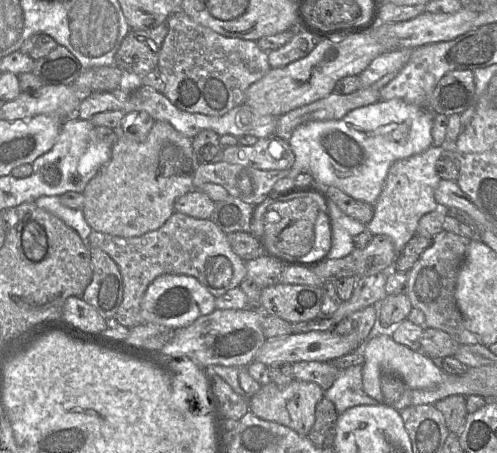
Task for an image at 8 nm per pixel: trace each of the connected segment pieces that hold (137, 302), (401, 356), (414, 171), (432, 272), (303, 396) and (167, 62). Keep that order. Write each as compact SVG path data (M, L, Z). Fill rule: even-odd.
M175 211L157 230L136 237L113 236L93 230L87 244L108 254L119 268L123 299L114 318L128 328L141 323L142 298L148 286L161 275L192 276L215 297L238 287L246 278L246 262L232 250L227 234L210 218L197 219Z
M380 335L373 339L367 339L364 349L365 362L363 363L363 389L378 403L383 403L381 389L381 376L384 373L392 373L401 378L409 389L428 389L441 384L449 374L445 373L437 361L417 352L409 347L395 342L390 335Z
M441 145L431 146L420 154L394 162L388 171L381 193L373 204L374 215L367 225L367 231L374 236L389 236L393 241L396 255L416 234L420 218L427 213L440 210L434 196L441 180L436 172L435 164L444 151Z
M442 230L408 272L407 296L412 307L423 312L427 328L448 333L459 345L479 344L477 335L466 328L455 299L458 274L470 242L465 236Z
M293 379L284 387L270 382L249 398L249 410L261 419L279 423L302 436L308 436L315 422L316 406L323 397L324 391L314 382Z
M177 11L167 20L168 33L163 41L157 69L165 81L165 95L177 108L208 116L222 116L234 107L245 103L247 89L264 77L271 69L268 52L262 50L256 41L229 38L192 20L183 11Z

